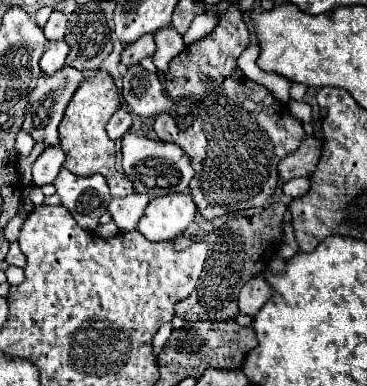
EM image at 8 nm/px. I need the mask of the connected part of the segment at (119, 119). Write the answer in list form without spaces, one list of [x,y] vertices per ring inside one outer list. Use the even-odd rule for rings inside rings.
[[[119,109],[107,121],[107,135],[117,141],[131,129],[131,113],[127,109]]]

